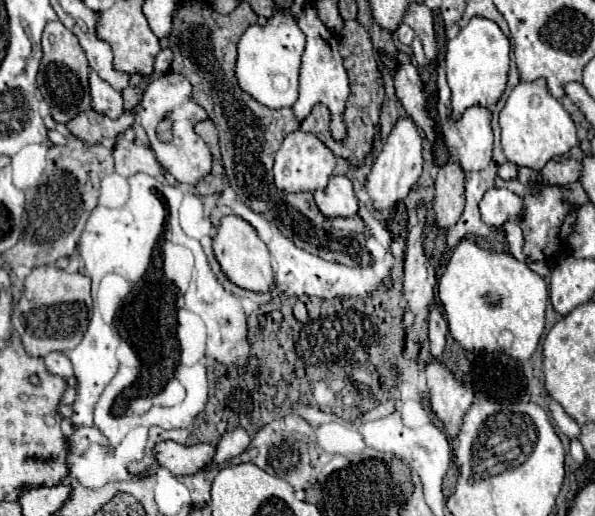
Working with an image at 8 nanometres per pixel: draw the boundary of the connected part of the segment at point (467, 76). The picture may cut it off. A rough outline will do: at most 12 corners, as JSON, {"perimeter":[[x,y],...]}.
{"perimeter":[[472,17],[446,45],[452,115],[494,109],[510,41]]}

